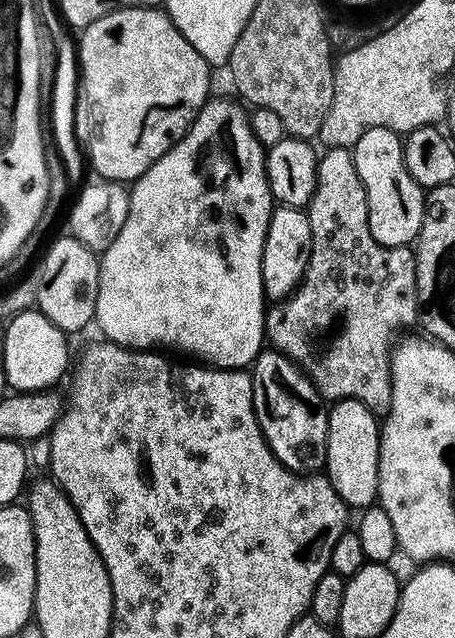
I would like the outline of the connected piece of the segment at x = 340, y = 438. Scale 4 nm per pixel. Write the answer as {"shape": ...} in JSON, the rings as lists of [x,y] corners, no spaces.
{"shape":[[[339,399],[328,411],[328,445],[324,474],[340,493],[347,508],[375,506],[378,497],[378,462],[380,461],[380,419],[355,399]]]}

